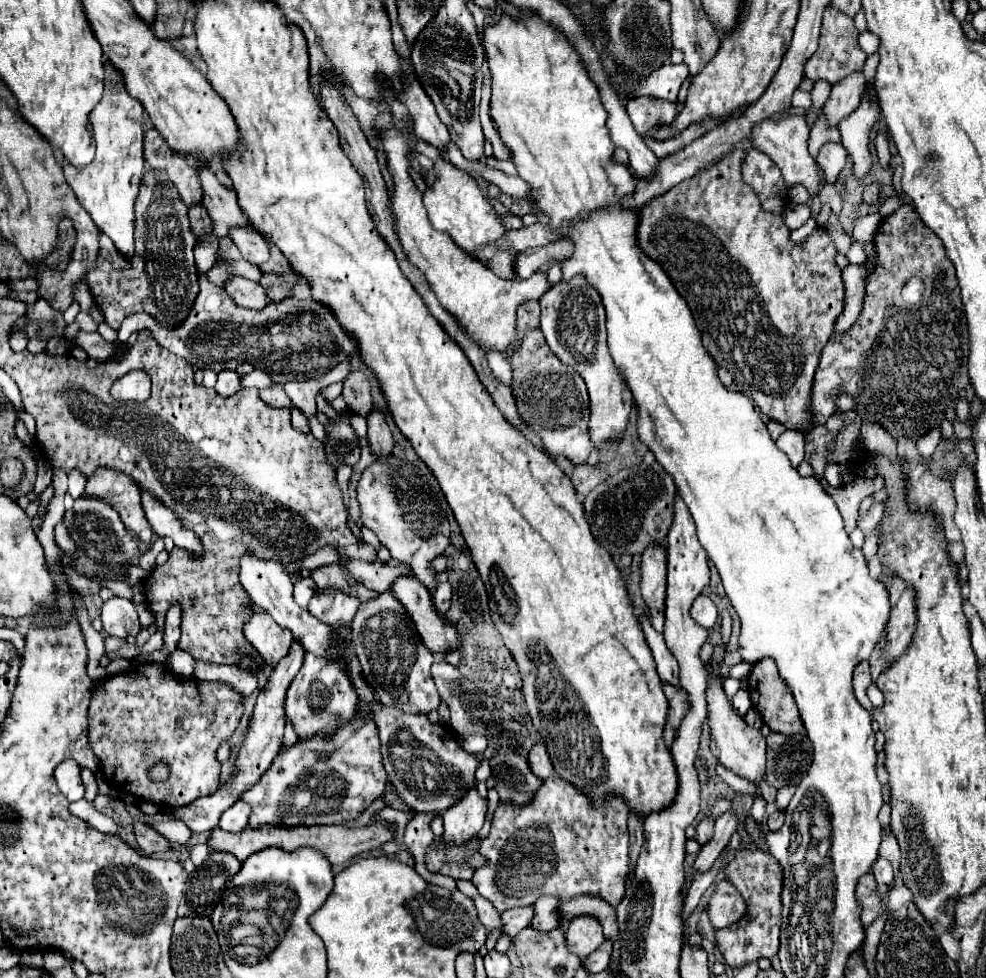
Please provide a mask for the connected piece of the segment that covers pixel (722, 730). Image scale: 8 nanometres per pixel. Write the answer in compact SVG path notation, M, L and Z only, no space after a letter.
M707 667L709 683L707 683L707 711L709 711L709 725L711 725L711 751L717 757L717 761L731 769L735 775L751 781L755 785L755 795L761 795L761 783L765 779L765 767L767 767L767 745L765 737L757 731L745 725L741 717L733 713L731 701L727 699L725 691L721 689L719 677L713 673L711 667Z

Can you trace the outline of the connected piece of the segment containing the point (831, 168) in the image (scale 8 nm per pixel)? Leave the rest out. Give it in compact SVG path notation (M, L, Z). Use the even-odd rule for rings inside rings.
M825 143L819 149L817 163L821 165L821 169L827 177L827 185L835 185L839 179L839 173L843 171L843 167L847 163L847 151L841 143Z

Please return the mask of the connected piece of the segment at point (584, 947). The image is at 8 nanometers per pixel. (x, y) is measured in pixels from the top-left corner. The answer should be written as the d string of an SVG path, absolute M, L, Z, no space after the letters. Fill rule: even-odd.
M575 917L569 923L565 939L569 951L585 959L605 941L605 935L601 931L601 925L597 925L595 917Z

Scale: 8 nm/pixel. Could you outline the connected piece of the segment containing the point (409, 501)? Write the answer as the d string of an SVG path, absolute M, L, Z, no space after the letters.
M391 455L389 461L375 461L363 471L357 491L363 525L379 537L395 561L407 565L413 577L417 577L433 593L437 589L437 571L431 567L431 561L449 545L449 521L427 477L411 463Z

